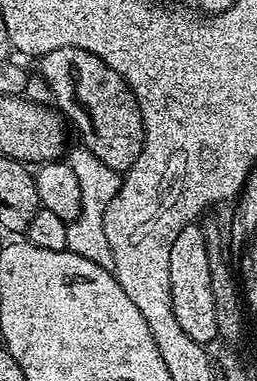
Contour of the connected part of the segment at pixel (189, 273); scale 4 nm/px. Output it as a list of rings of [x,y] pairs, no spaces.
[[[190,224],[175,236],[175,244],[171,244],[170,257],[171,271],[171,312],[175,312],[175,321],[183,333],[191,340],[202,344],[209,344],[209,341],[218,337],[215,322],[214,295],[211,293],[210,265],[208,263],[208,250],[205,243],[205,236],[202,227],[197,224]]]

